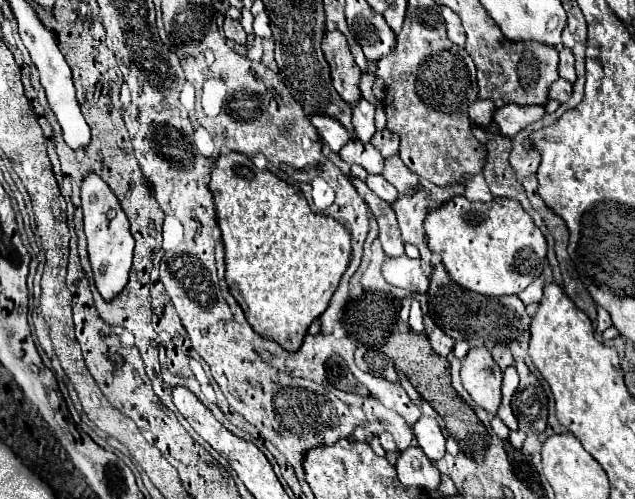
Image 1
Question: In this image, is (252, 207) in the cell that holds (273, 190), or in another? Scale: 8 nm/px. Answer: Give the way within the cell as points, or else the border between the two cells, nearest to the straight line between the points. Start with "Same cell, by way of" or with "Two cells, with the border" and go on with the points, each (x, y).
Same cell, by way of (262, 196)

